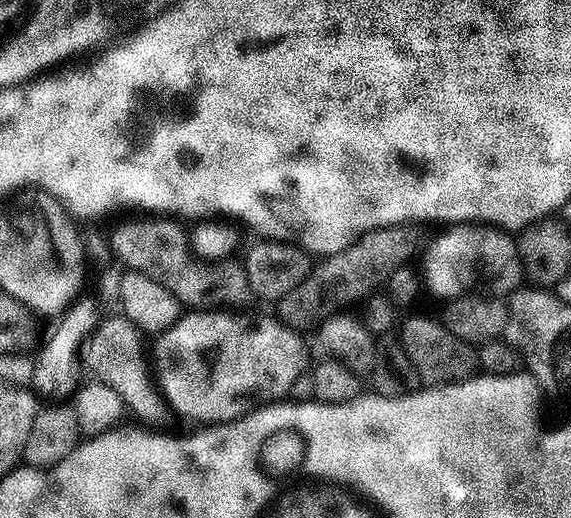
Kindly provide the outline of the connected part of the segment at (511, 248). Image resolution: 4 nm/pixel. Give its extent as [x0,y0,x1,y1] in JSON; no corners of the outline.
[421,223,524,299]

